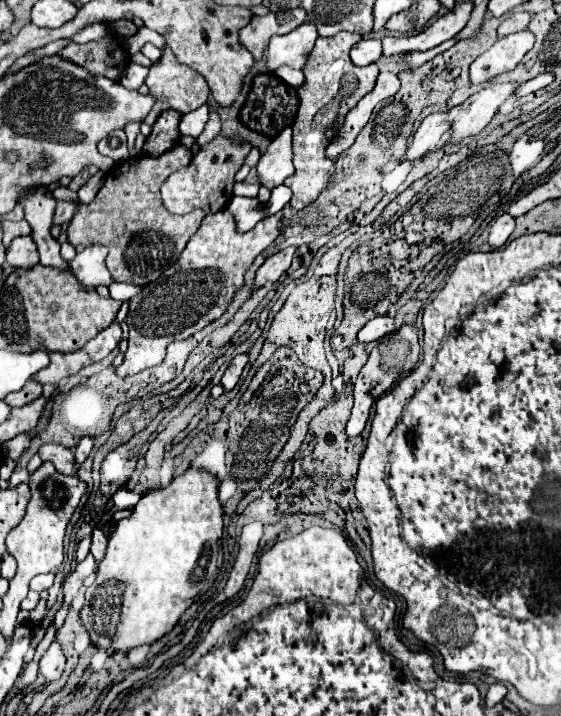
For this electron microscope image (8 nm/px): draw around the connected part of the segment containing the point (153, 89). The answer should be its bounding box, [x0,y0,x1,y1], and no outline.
[143,48,209,126]

